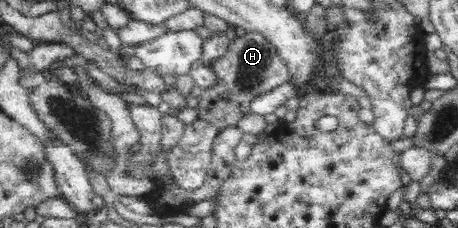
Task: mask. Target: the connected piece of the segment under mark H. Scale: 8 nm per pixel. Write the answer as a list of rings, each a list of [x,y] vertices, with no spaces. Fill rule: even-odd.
[[[258,32],[235,36],[227,52],[221,58],[213,60],[212,71],[215,73],[216,83],[202,90],[197,97],[196,109],[199,119],[209,121],[220,130],[227,125],[237,127],[238,122],[249,113],[251,100],[255,96],[265,94],[292,78],[275,46]]]

